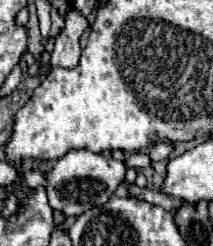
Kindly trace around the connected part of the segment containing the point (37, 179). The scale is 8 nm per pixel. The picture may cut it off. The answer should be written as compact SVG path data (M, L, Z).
M28 170L28 172L24 172L24 182L26 182L30 188L46 186L46 180L44 180L44 176L42 176L40 170Z

